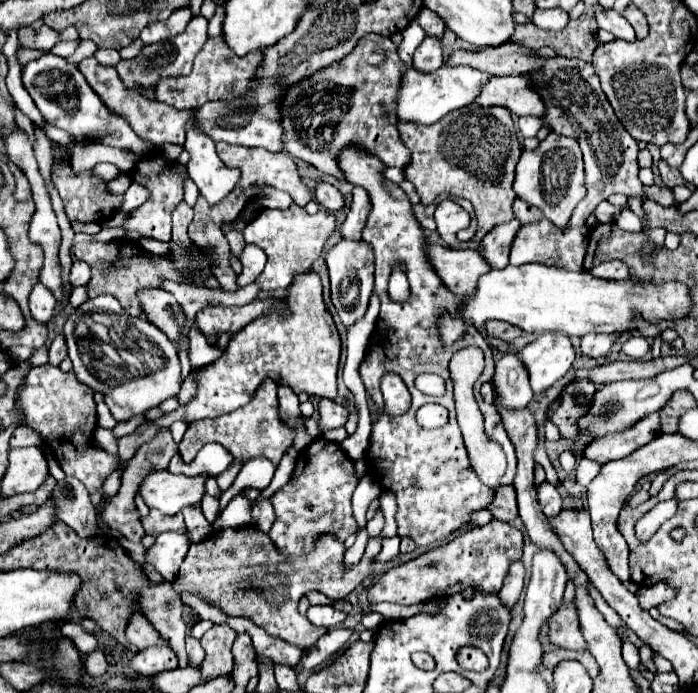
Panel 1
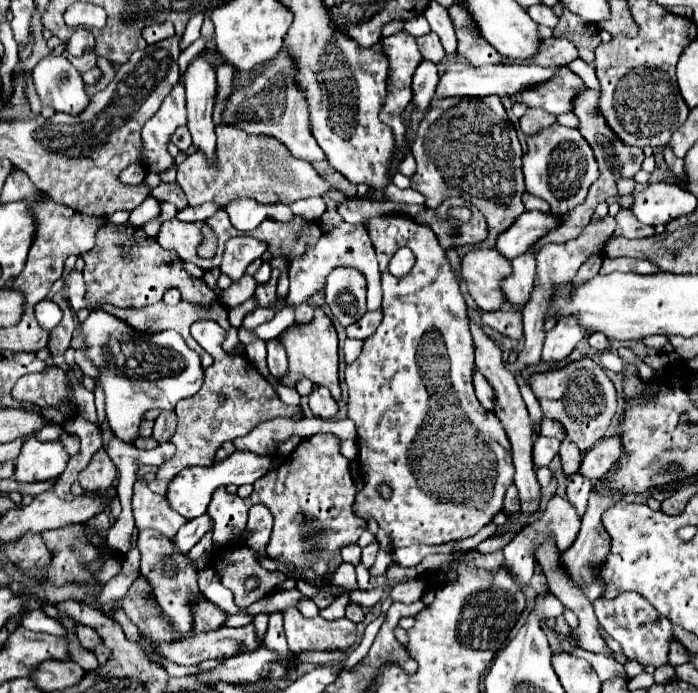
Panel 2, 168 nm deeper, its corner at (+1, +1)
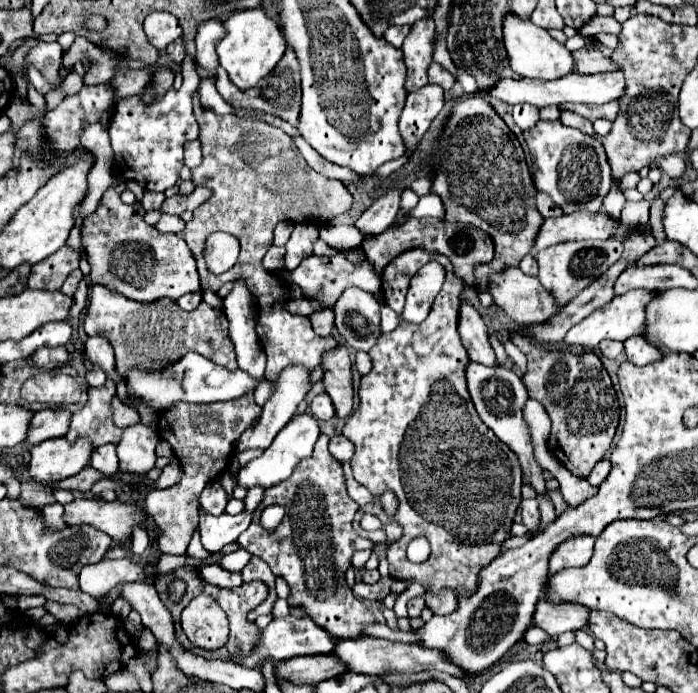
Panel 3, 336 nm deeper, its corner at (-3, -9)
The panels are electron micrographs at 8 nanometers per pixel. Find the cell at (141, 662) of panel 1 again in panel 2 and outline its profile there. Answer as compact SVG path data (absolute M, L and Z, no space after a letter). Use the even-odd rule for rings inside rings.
M249 623L247 627L219 627L215 631L189 635L183 641L163 643L155 647L155 655L177 663L177 665L195 665L205 659L217 659L217 657L233 657L239 651L253 651L257 649L257 637L255 629Z

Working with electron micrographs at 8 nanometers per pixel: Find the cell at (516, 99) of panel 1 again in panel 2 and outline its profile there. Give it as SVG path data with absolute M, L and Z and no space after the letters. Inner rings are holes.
M563 69L563 73L547 81L547 85L541 85L539 89L527 89L527 93L515 93L511 95L511 101L545 109L551 115L561 115L571 111L571 99L583 87L583 81L573 71Z

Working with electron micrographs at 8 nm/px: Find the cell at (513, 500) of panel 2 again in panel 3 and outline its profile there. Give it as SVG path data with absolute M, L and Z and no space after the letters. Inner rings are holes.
M523 499L521 503L521 517L523 525L529 529L529 533L535 533L539 529L539 503L537 499Z

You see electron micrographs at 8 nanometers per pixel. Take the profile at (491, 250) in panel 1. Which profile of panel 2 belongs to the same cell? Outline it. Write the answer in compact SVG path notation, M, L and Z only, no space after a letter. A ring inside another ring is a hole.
M525 211L509 229L499 233L495 241L495 249L505 259L515 259L531 249L531 245L541 239L549 229L557 225L557 217L551 213Z

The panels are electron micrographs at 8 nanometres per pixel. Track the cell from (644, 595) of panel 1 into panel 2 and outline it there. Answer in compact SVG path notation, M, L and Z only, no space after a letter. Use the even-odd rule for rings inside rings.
M621 593L615 599L599 597L593 601L595 615L599 619L599 625L621 643L623 655L627 655L633 661L639 661L641 665L653 665L661 667L667 663L667 651L669 643L673 639L671 635L671 623L660 615L657 610L649 605L645 597L639 597L637 593Z

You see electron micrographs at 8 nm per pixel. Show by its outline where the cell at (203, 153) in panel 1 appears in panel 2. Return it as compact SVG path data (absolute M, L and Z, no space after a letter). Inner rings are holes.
M195 57L183 75L187 91L187 129L193 137L193 145L209 161L215 159L215 123L213 103L217 95L215 69L205 59Z

